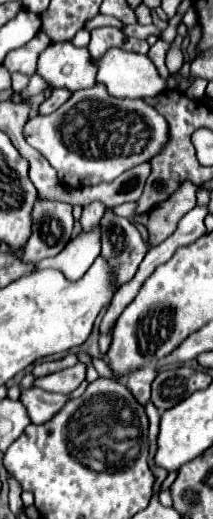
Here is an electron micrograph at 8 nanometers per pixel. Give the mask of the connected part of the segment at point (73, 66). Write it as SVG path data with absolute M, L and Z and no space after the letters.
M72 42L64 44L50 44L38 58L36 74L50 86L50 88L68 88L70 92L80 88L92 88L92 64L88 64L90 54L86 48L76 48Z

